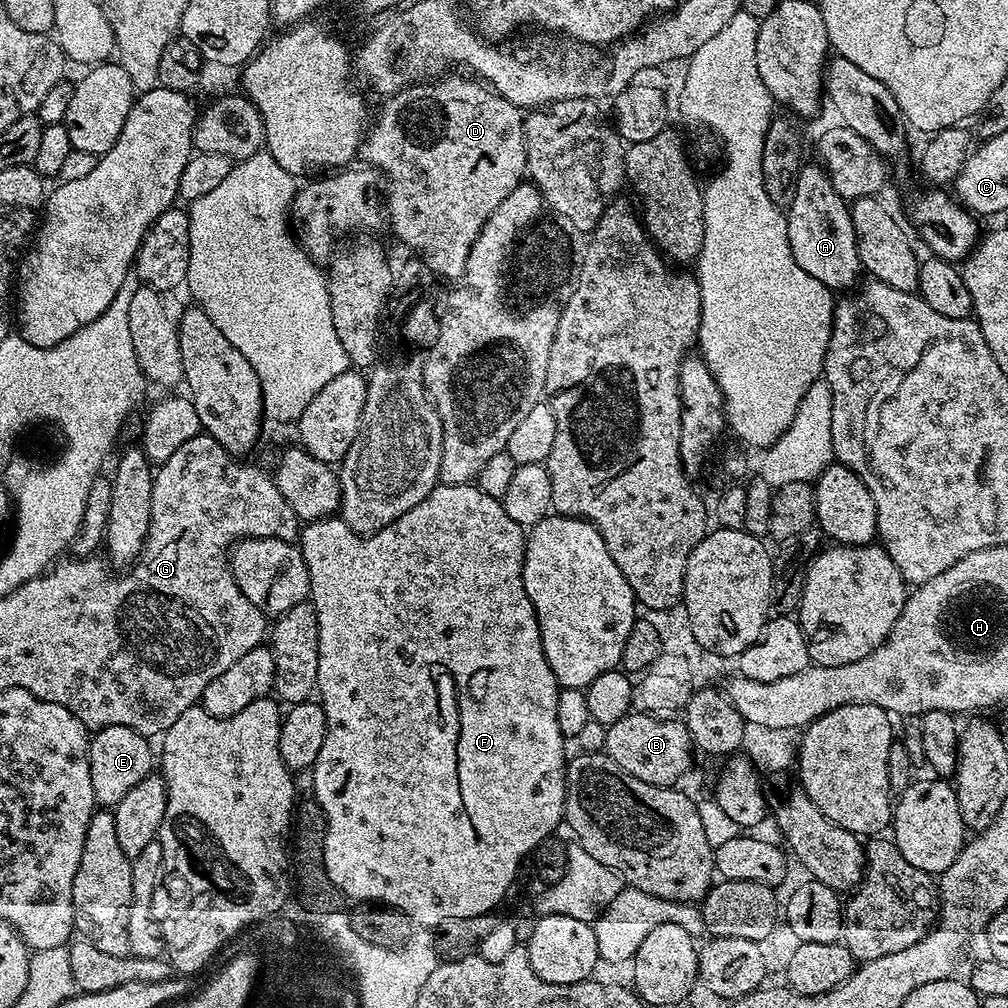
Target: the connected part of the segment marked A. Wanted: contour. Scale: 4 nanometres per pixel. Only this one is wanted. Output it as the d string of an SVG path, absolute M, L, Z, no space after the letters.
M805 163L799 172L794 200L786 210L787 240L798 266L834 292L847 291L862 274L851 207L834 190L823 165Z

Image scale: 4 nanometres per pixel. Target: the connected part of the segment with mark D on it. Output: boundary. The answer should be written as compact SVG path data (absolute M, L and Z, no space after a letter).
M444 74L441 75L439 78L432 78L429 79L427 82L421 82L418 84L409 84L406 88L401 88L389 95L387 97L388 100L385 102L384 105L380 108L380 113L375 113L374 116L374 123L369 127L365 137L364 137L364 143L360 145L360 150L358 153L359 159L363 161L367 167L375 170L381 177L384 176L386 179L389 180L388 184L388 197L385 195L382 200L383 207L386 209L386 224L389 224L390 227L392 227L392 232L394 235L397 236L398 239L401 240L402 243L405 244L408 248L413 248L416 252L421 252L422 255L424 255L424 258L422 258L423 263L427 265L429 268L432 267L434 271L437 272L440 276L449 276L450 279L459 281L461 277L463 277L464 271L466 270L466 258L470 254L470 246L474 246L474 238L478 238L478 234L482 230L482 226L486 222L486 218L490 218L490 214L494 214L494 209L497 208L498 205L502 203L502 201L509 196L509 194L516 189L516 187L519 184L525 183L526 180L526 173L528 171L528 167L526 166L526 142L524 141L524 117L525 113L521 111L521 109L518 109L514 107L512 103L510 103L509 100L506 98L502 98L498 95L498 93L492 91L491 88L488 87L487 84L481 82L479 79L473 78L471 75L468 74L460 74L464 76L452 76L453 74Z

